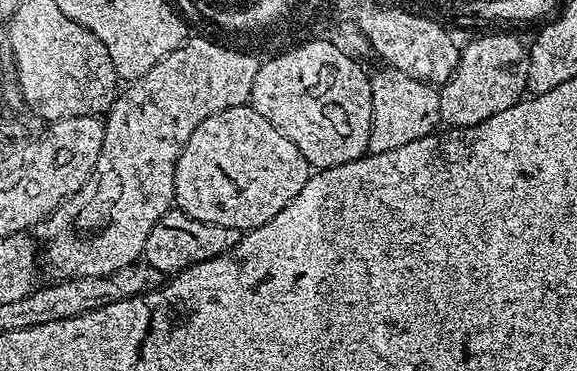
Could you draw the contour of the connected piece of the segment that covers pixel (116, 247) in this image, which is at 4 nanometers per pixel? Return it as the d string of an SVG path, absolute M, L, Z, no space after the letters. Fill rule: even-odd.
M191 36L188 37L187 41L182 42L176 50L169 52L169 56L157 60L157 64L153 64L153 68L149 68L149 72L145 72L145 76L130 79L118 91L115 103L111 105L110 110L105 115L103 124L105 140L101 144L101 156L97 156L97 164L93 168L89 180L85 180L82 188L73 196L66 198L47 218L46 222L42 223L41 231L43 230L43 234L47 239L41 242L41 258L42 261L43 258L47 261L48 268L55 273L55 276L60 279L105 276L126 266L132 266L134 262L143 258L145 240L149 240L149 232L153 232L153 224L157 224L157 220L161 220L161 216L165 216L167 211L175 206L175 165L185 148L185 144L189 144L189 136L193 136L193 132L197 128L197 124L201 124L201 120L209 120L209 116L213 116L217 112L225 112L229 108L237 108L250 103L251 93L253 92L253 79L256 78L259 71L259 63L260 59L258 57L254 58L253 55L246 54L243 50L230 50L229 47L222 46L219 42L210 42L207 38Z

